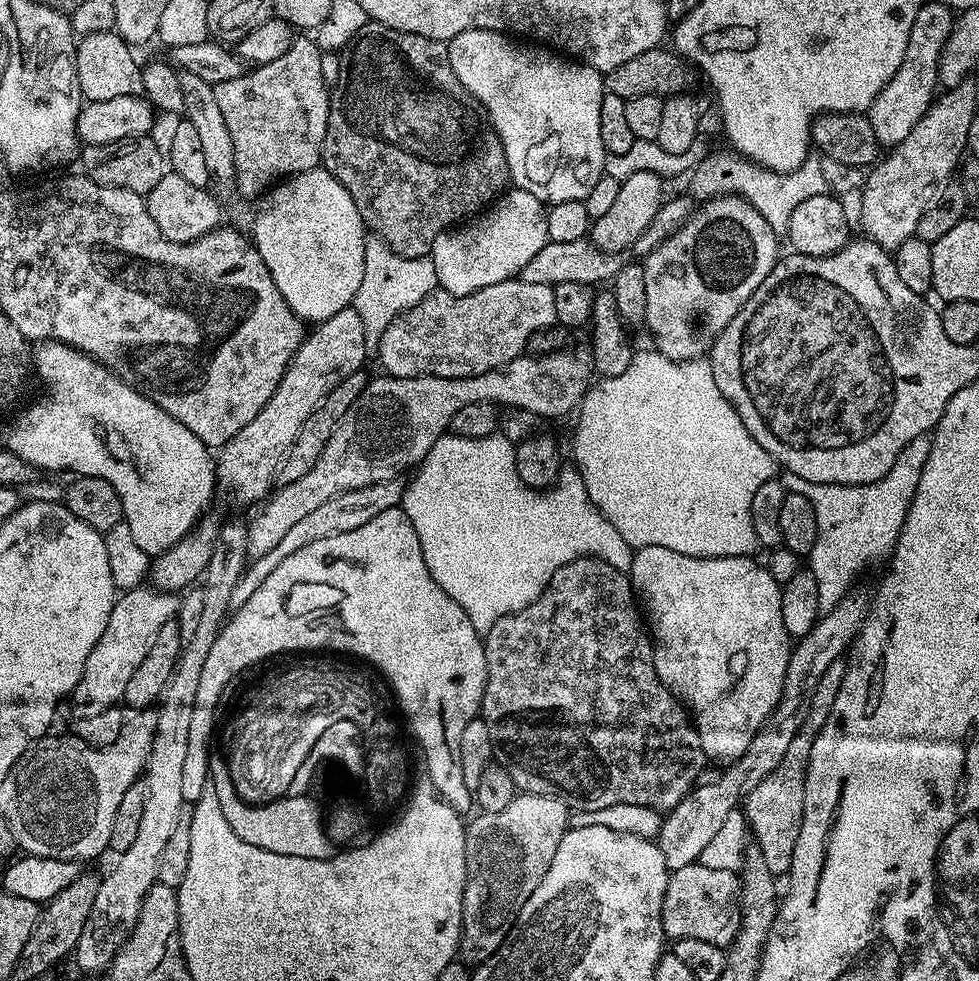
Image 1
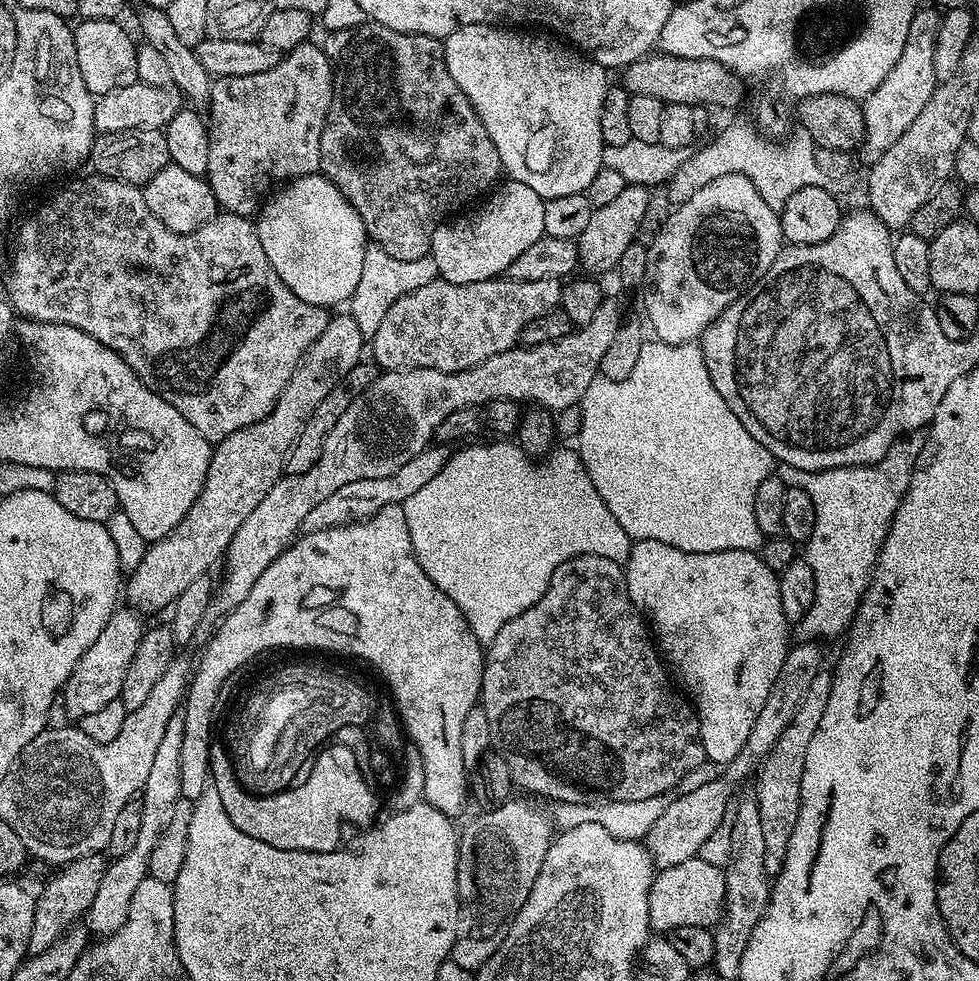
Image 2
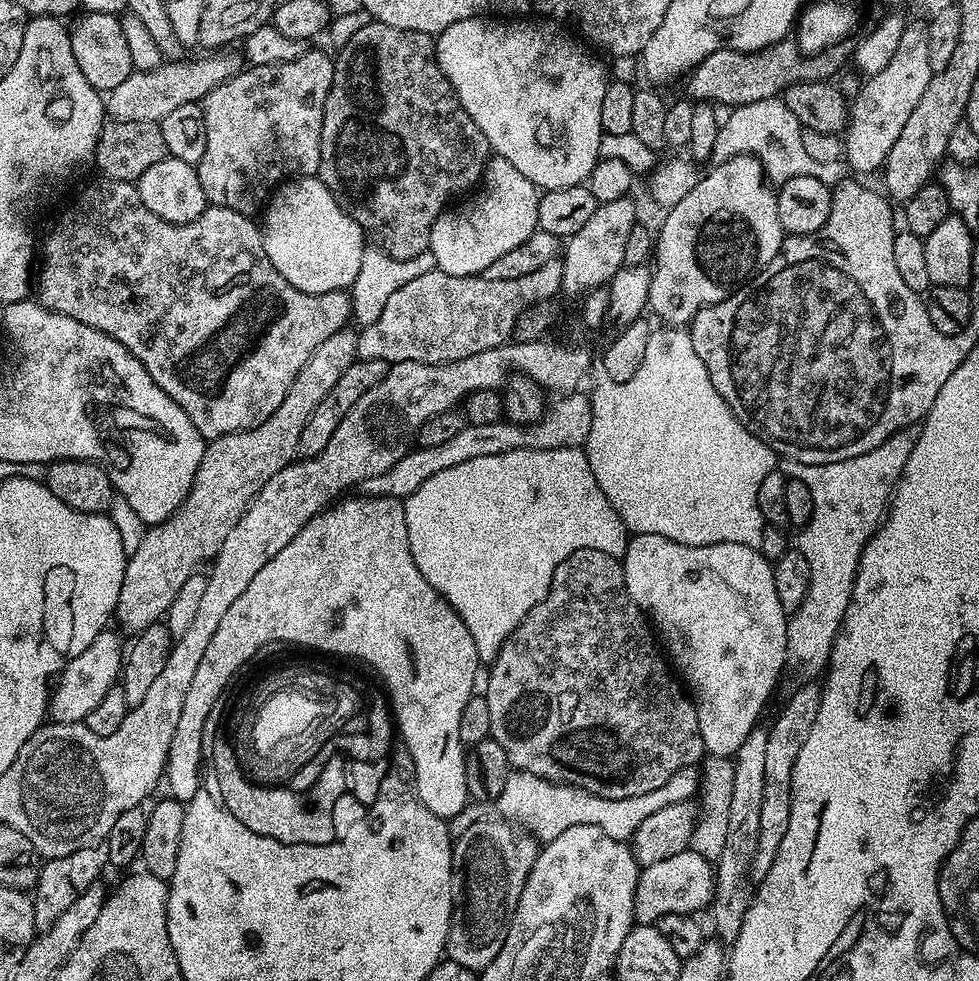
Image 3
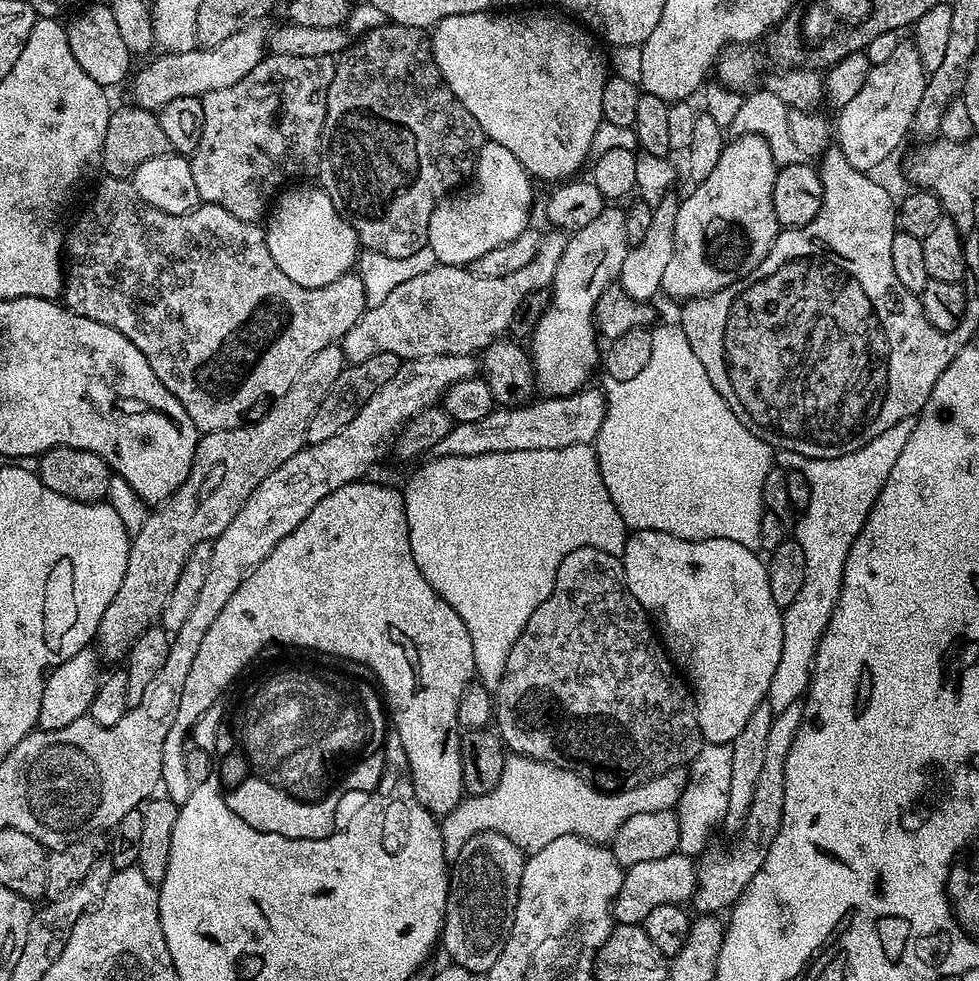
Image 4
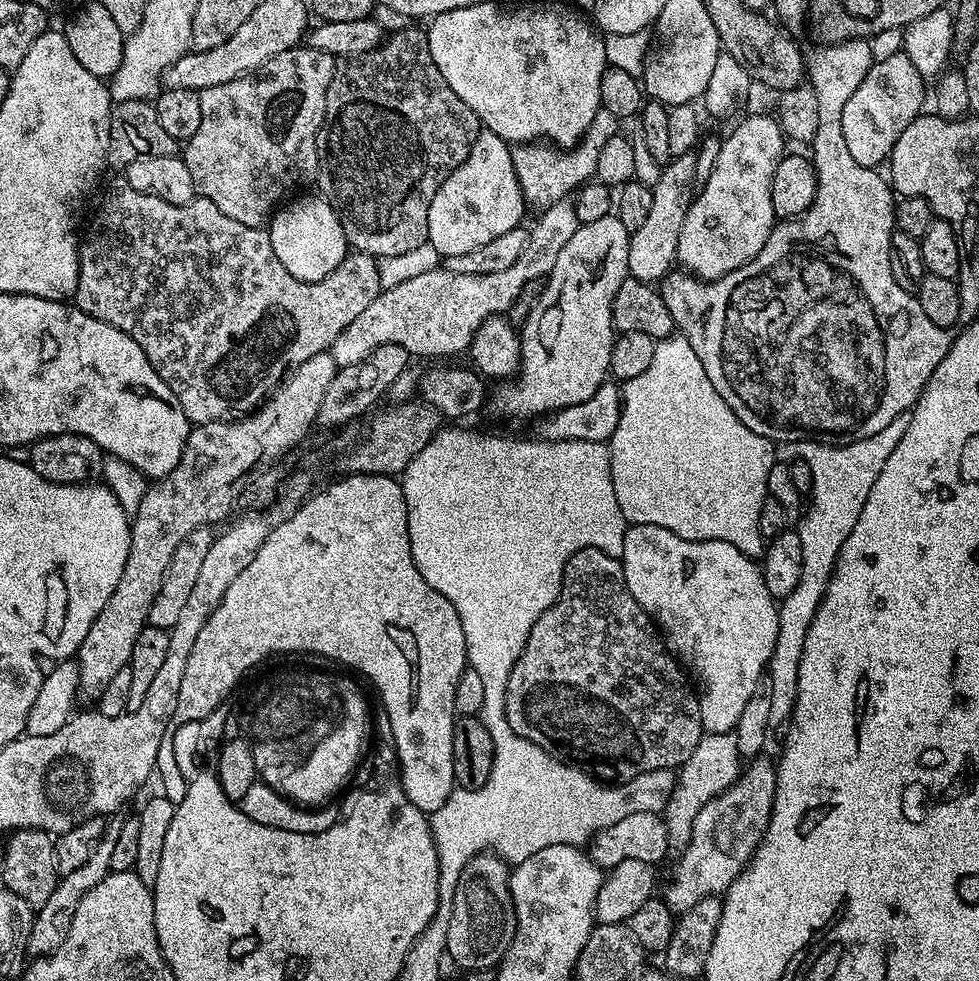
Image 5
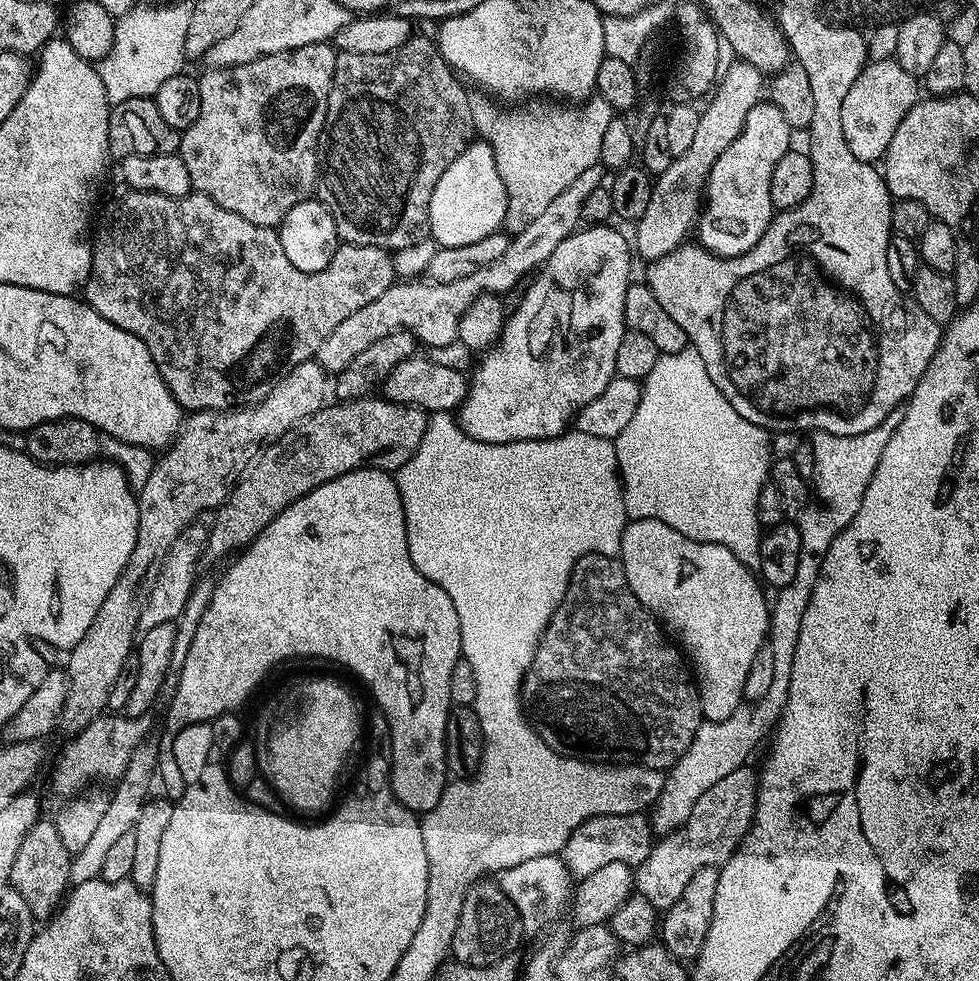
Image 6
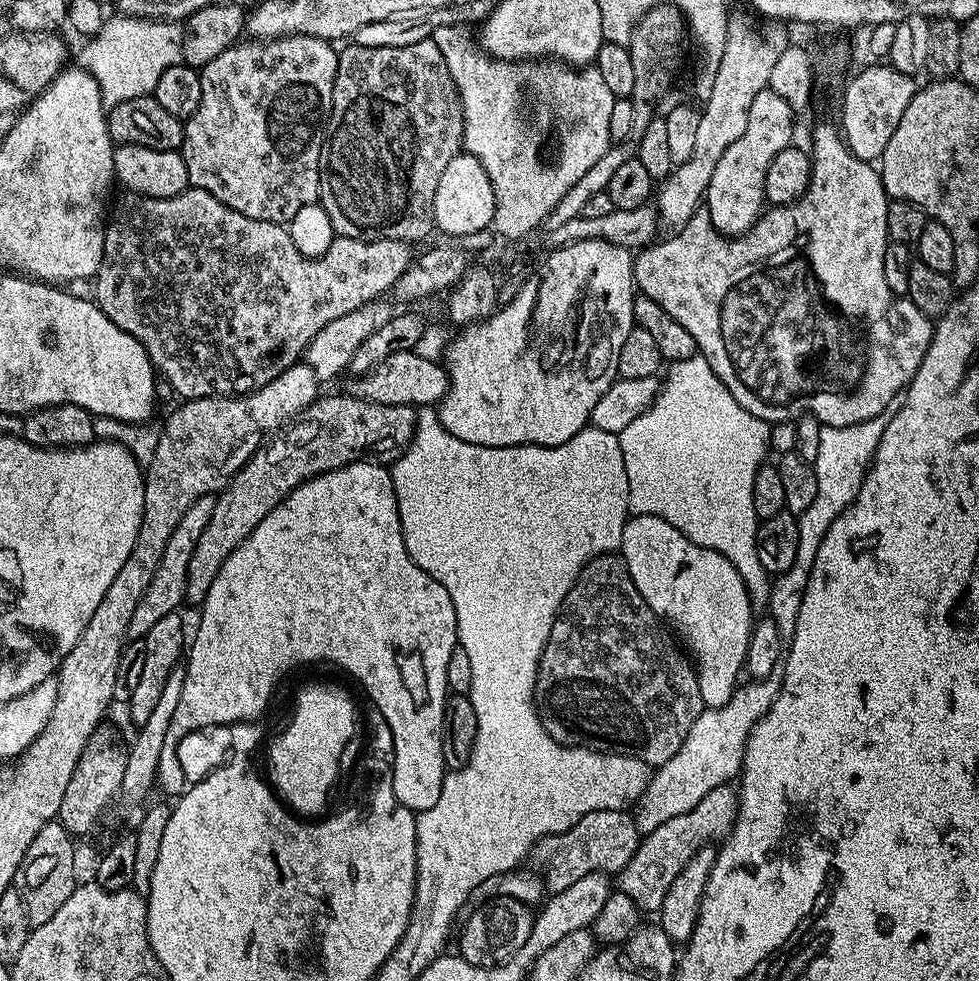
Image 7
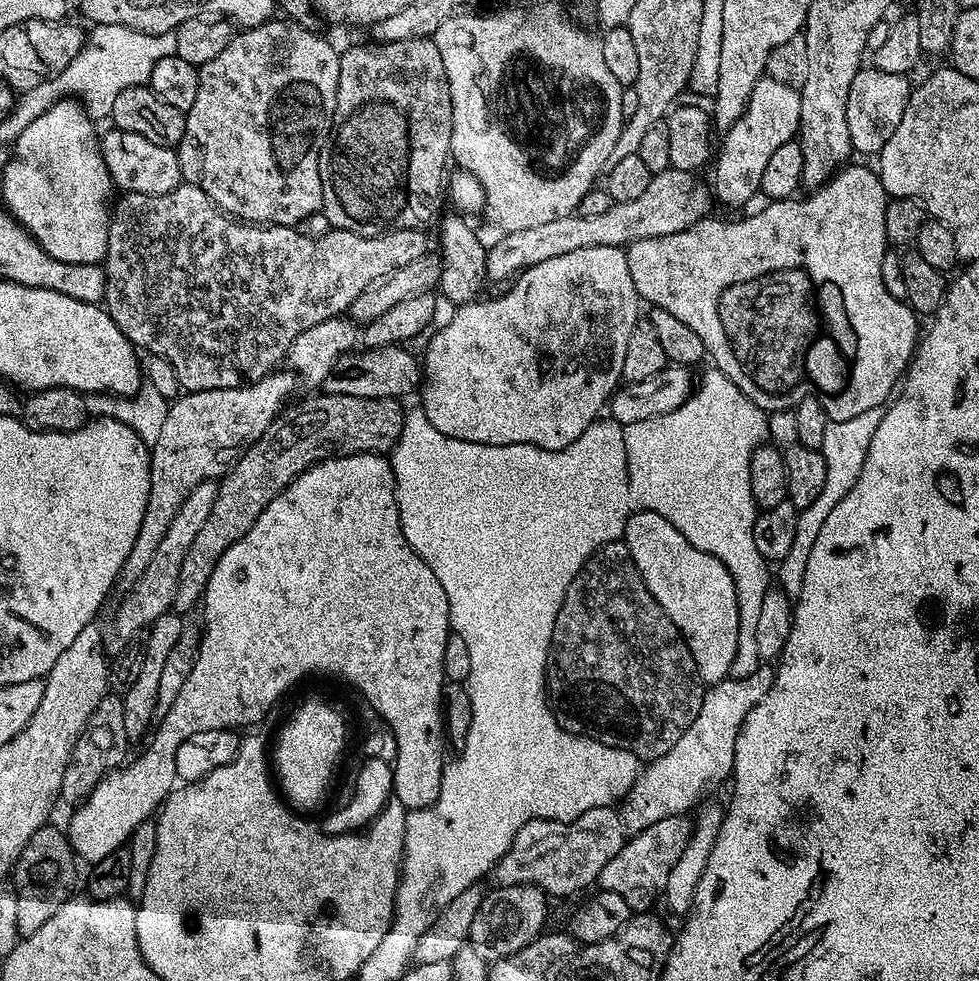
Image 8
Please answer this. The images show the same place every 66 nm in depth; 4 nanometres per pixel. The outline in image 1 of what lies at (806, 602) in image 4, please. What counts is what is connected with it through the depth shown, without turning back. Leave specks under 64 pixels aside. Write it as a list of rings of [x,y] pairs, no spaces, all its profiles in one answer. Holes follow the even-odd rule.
[[[918,434],[918,438],[898,454],[888,473],[878,482],[869,484],[806,482],[806,478],[798,478],[798,474],[793,472],[783,473],[785,489],[806,494],[810,506],[814,506],[814,518],[818,518],[818,538],[814,538],[814,550],[806,557],[806,564],[814,574],[814,582],[818,582],[821,613],[834,610],[842,598],[853,591],[856,576],[863,574],[864,567],[875,556],[887,557],[895,549],[931,449],[931,435]]]

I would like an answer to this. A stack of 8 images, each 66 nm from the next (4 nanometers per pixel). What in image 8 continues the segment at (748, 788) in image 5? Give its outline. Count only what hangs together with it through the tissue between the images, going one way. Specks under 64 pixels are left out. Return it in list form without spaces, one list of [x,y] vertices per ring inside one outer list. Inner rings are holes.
[[[687,815],[662,818],[662,822],[654,822],[654,826],[646,826],[646,830],[629,835],[625,839],[622,850],[602,866],[599,887],[606,892],[618,894],[630,906],[633,913],[644,914],[652,903],[661,899],[666,878],[670,878],[670,870],[674,870],[674,862],[686,850],[686,842],[690,842],[692,820]]]

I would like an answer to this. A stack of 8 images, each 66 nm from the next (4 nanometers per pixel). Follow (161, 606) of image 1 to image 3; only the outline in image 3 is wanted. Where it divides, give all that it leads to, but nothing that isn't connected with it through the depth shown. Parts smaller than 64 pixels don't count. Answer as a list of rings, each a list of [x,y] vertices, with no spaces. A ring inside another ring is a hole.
[[[105,630],[82,650],[82,654],[72,657],[63,668],[55,681],[54,687],[50,692],[47,715],[51,723],[54,724],[78,724],[83,722],[86,714],[106,698],[106,694],[119,681],[122,671],[124,657],[126,655],[125,645],[120,645],[119,631]]]

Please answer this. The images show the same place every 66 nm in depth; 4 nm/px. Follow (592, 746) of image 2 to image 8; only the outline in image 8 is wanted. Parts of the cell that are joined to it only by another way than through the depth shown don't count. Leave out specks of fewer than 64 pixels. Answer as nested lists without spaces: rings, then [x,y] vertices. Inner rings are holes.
[[[623,539],[596,550],[570,582],[554,622],[546,680],[564,703],[564,708],[555,709],[556,720],[563,728],[575,736],[630,750],[642,762],[662,758],[698,718],[706,688],[696,673],[694,658],[666,610],[646,590]]]

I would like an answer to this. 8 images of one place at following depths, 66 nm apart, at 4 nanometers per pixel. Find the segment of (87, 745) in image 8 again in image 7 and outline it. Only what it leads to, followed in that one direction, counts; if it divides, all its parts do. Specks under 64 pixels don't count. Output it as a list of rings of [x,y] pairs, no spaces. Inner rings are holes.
[[[105,730],[97,731],[88,742],[74,774],[70,774],[70,783],[66,786],[66,794],[62,794],[59,821],[73,838],[84,836],[100,818],[112,799],[117,799],[122,786],[122,774],[126,774],[127,751],[116,744],[111,744],[112,736]]]

